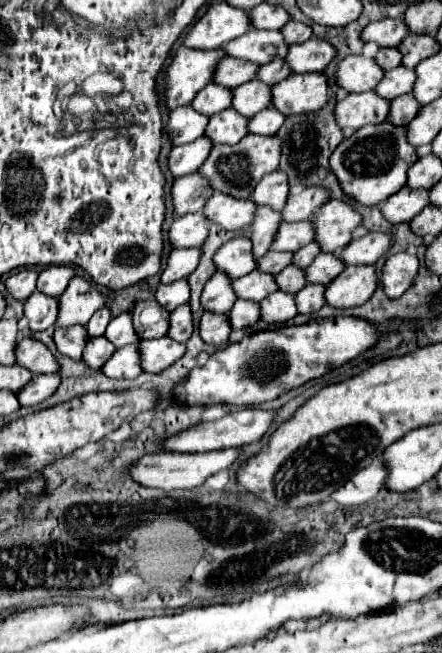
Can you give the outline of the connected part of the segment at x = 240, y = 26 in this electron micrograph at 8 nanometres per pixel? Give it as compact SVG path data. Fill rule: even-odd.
M221 2L213 4L205 12L205 16L191 28L185 38L185 46L199 50L221 48L229 40L243 36L249 30L249 14L239 8L233 8L227 2Z

